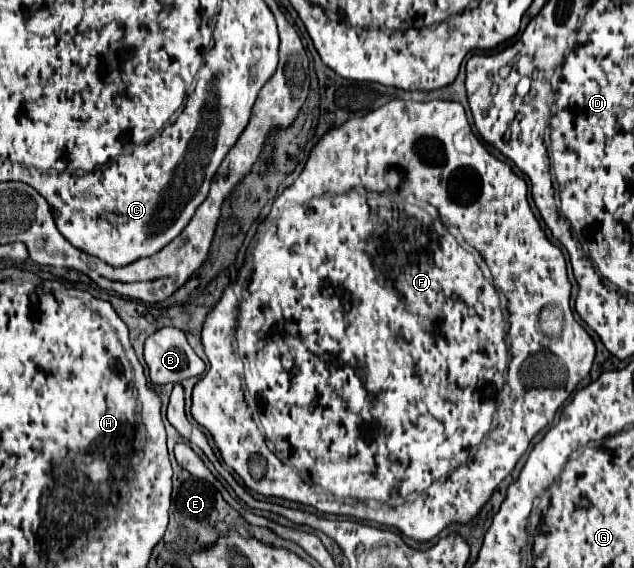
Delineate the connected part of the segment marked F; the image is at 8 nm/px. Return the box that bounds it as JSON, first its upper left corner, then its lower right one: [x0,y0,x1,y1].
[191,99,596,541]

